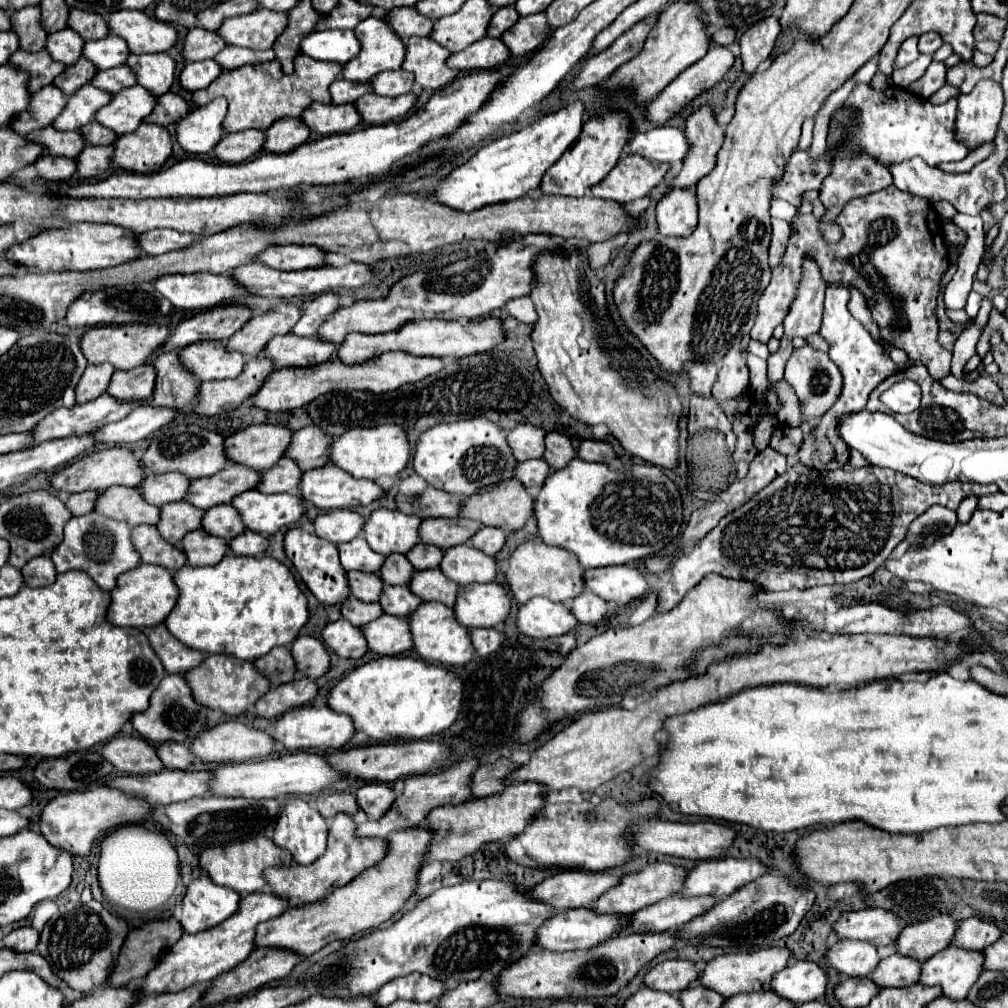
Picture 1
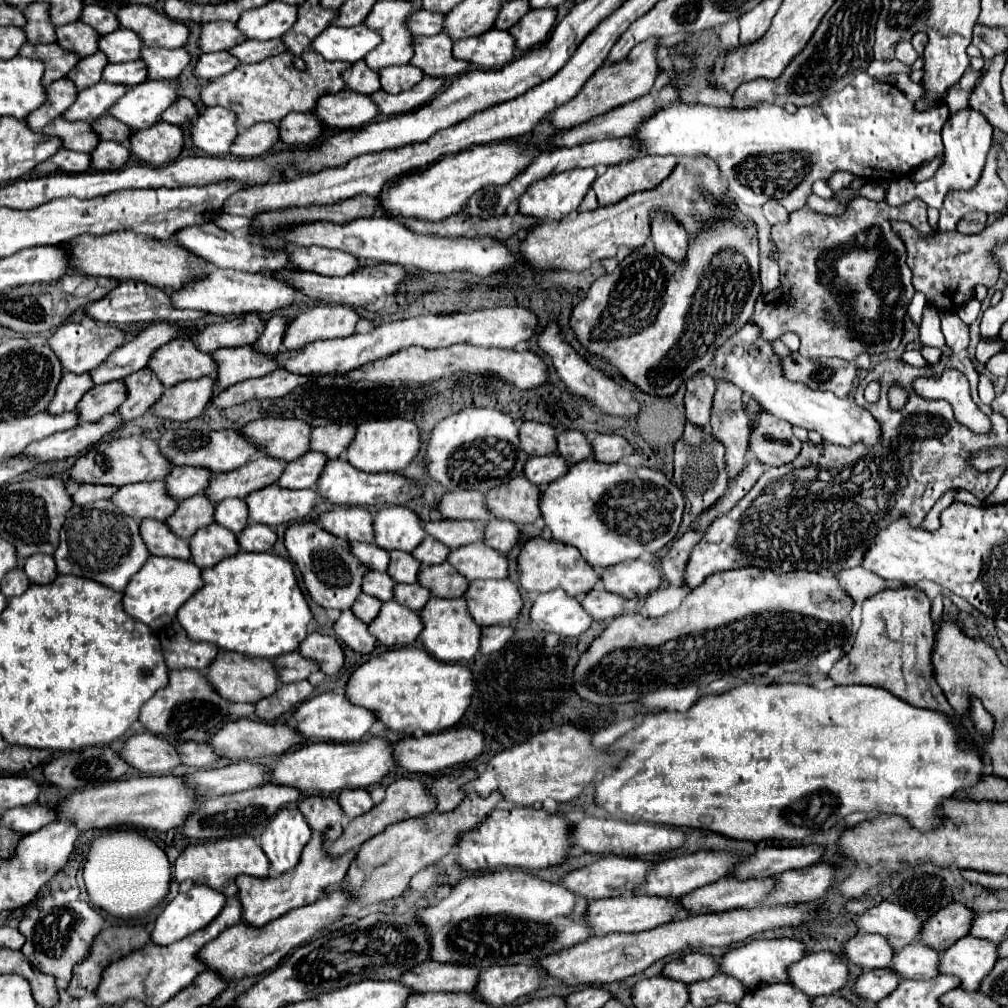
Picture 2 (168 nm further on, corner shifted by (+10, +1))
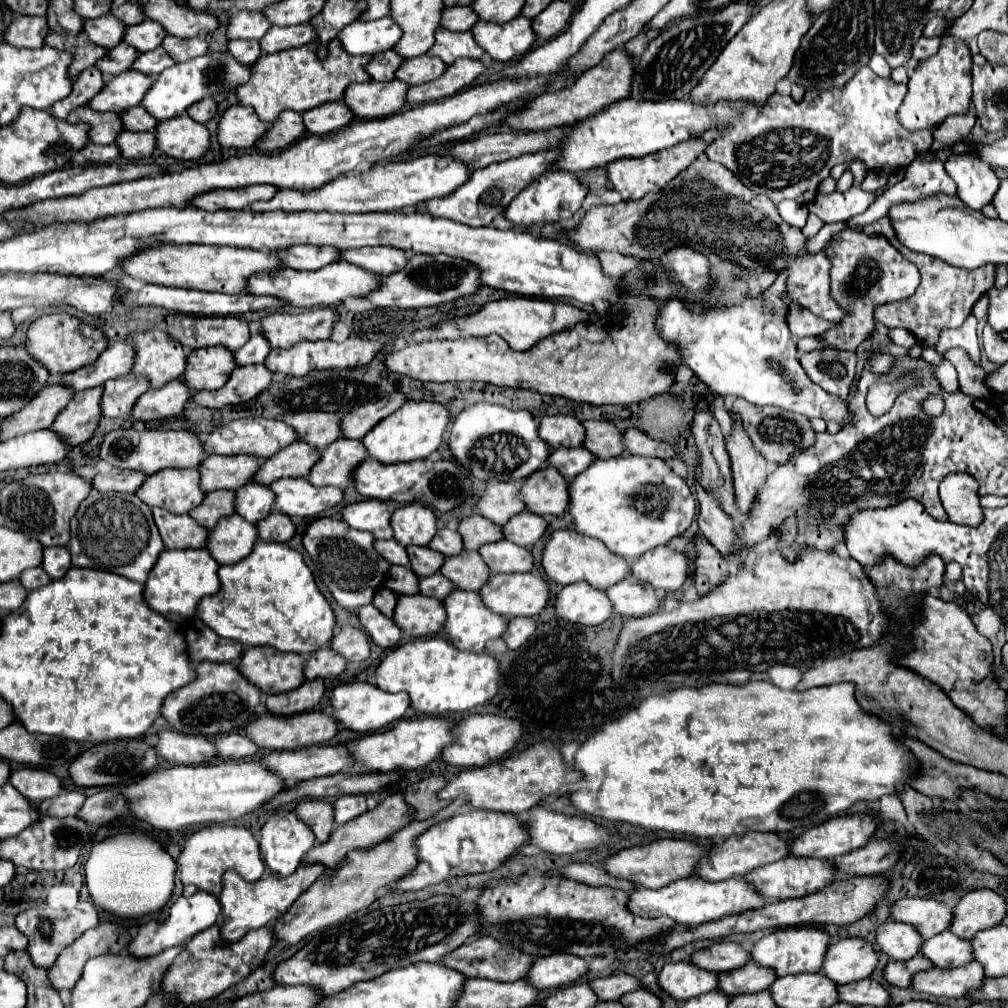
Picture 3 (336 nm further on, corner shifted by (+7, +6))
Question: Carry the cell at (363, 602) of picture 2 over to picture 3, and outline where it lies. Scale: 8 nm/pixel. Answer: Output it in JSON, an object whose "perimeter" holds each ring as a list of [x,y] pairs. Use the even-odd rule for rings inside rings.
{"perimeter":[[[382,586],[382,588],[374,594],[374,602],[372,602],[372,604],[374,604],[374,606],[376,606],[384,616],[388,616],[388,618],[390,618],[390,616],[392,616],[392,612],[394,612],[396,598],[398,598],[398,596],[396,596],[394,592],[390,592],[388,588],[384,588],[384,586]]]}

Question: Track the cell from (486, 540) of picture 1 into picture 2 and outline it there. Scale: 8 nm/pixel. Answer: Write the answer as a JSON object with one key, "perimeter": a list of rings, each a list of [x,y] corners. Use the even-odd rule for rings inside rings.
{"perimeter":[[[491,519],[487,523],[487,529],[485,529],[485,537],[489,539],[489,547],[501,551],[501,553],[507,553],[511,551],[519,539],[521,539],[521,531],[515,523],[511,521],[505,521],[505,519]]]}

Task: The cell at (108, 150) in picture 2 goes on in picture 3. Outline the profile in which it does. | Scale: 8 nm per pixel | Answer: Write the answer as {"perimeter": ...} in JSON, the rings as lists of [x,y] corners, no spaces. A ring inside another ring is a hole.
{"perimeter":[[[122,130],[116,136],[116,146],[120,148],[122,158],[126,160],[144,160],[154,152],[154,134],[152,132],[128,132]]]}

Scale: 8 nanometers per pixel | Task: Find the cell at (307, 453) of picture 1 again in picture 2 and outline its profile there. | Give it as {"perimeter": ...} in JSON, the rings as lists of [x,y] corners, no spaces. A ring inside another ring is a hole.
{"perimeter":[[[353,425],[315,427],[311,431],[311,451],[323,451],[329,459],[337,459],[343,451],[347,451],[351,437],[355,437],[355,429],[357,427]]]}

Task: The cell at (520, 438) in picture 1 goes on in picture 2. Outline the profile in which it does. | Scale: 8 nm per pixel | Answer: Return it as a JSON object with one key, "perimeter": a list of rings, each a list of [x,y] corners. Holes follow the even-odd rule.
{"perimeter":[[[527,421],[521,425],[521,445],[527,455],[551,455],[557,451],[557,435],[551,425]]]}

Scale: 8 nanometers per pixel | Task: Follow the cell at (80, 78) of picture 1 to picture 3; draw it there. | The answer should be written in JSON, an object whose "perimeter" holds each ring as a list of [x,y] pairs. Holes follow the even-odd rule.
{"perimeter":[[[120,42],[102,60],[98,60],[96,66],[104,76],[110,76],[110,74],[116,76],[130,68],[130,64],[134,62],[134,56],[138,56],[138,52],[134,52],[134,48],[130,48],[126,42]]]}

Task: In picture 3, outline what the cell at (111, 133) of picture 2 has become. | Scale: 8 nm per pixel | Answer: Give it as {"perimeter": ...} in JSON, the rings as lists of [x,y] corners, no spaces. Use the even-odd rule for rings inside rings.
{"perimeter":[[[134,106],[134,108],[128,108],[126,112],[120,114],[120,120],[122,120],[122,126],[130,132],[152,132],[154,130],[154,118],[140,106]]]}

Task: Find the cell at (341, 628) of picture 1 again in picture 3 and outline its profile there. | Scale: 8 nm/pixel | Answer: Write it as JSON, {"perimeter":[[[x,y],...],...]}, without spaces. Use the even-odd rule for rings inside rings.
{"perimeter":[[[372,604],[362,606],[358,610],[358,618],[362,624],[362,630],[370,636],[370,640],[382,648],[394,648],[396,642],[400,640],[400,632],[398,628],[394,628],[392,620],[382,616],[382,612],[378,612],[378,608],[374,608]]]}

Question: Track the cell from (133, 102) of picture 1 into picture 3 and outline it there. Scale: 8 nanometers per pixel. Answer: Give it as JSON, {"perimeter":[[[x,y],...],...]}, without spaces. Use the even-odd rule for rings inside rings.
{"perimeter":[[[218,52],[218,54],[204,54],[198,56],[190,62],[184,64],[174,64],[170,68],[166,68],[162,74],[156,76],[152,88],[144,94],[140,106],[154,116],[158,122],[168,120],[178,116],[180,112],[186,112],[186,108],[206,96],[214,96],[220,92],[230,92],[236,84],[242,84],[248,80],[250,76],[250,66],[238,64],[232,56],[226,56],[226,52]]]}

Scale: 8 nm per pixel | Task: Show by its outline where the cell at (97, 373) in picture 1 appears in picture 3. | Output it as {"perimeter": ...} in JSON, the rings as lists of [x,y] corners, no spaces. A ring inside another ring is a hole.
{"perimeter":[[[50,384],[44,388],[44,392],[26,404],[22,412],[10,416],[10,424],[6,424],[6,436],[2,440],[14,438],[18,434],[50,428],[54,424],[54,418],[66,408],[66,404],[72,400],[74,390],[66,388],[66,384]]]}

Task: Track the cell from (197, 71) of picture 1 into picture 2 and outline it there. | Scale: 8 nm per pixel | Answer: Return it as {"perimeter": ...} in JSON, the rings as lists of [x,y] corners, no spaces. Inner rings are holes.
{"perimeter":[[[229,51],[203,53],[197,67],[195,67],[195,75],[201,79],[217,79],[221,75],[231,73],[237,65],[239,65],[239,59],[231,57]]]}

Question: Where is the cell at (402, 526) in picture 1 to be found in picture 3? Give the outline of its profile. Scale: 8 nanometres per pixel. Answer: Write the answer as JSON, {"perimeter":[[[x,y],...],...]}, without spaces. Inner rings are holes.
{"perimeter":[[[424,504],[400,506],[390,518],[394,540],[402,546],[428,546],[436,532],[436,516]]]}

